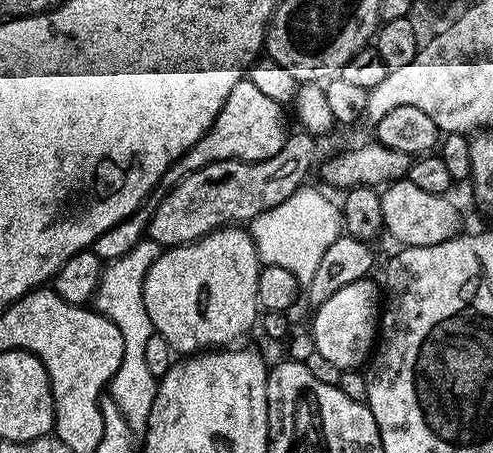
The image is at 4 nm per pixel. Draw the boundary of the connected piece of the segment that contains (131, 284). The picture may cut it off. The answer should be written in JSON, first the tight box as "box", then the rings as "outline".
{"box":[93,239,160,435],"outline":[[[141,239],[123,257],[107,264],[102,271],[102,278],[98,284],[98,292],[94,294],[93,308],[102,316],[107,317],[116,327],[120,327],[120,335],[124,335],[124,359],[110,380],[108,396],[115,401],[116,406],[123,413],[128,427],[134,435],[145,434],[148,423],[148,411],[152,411],[152,399],[156,399],[158,382],[148,371],[148,363],[144,363],[144,343],[148,343],[152,332],[148,311],[144,307],[144,275],[148,275],[148,267],[156,263],[160,246],[155,241]]]}

